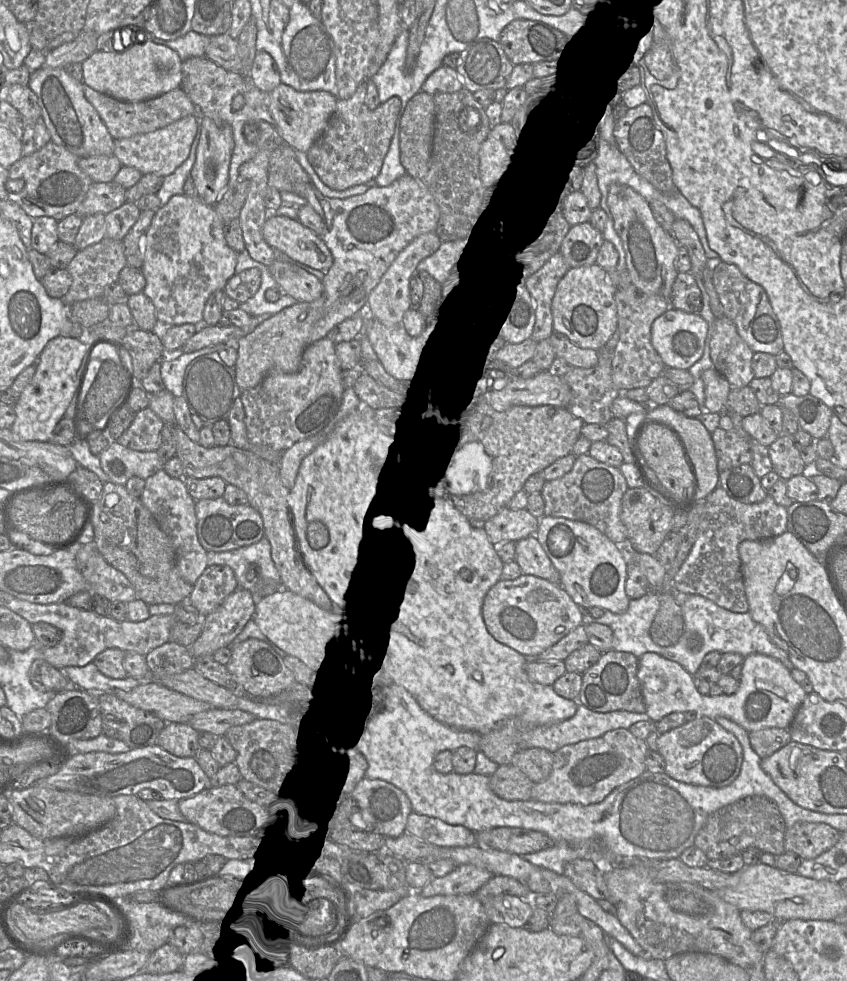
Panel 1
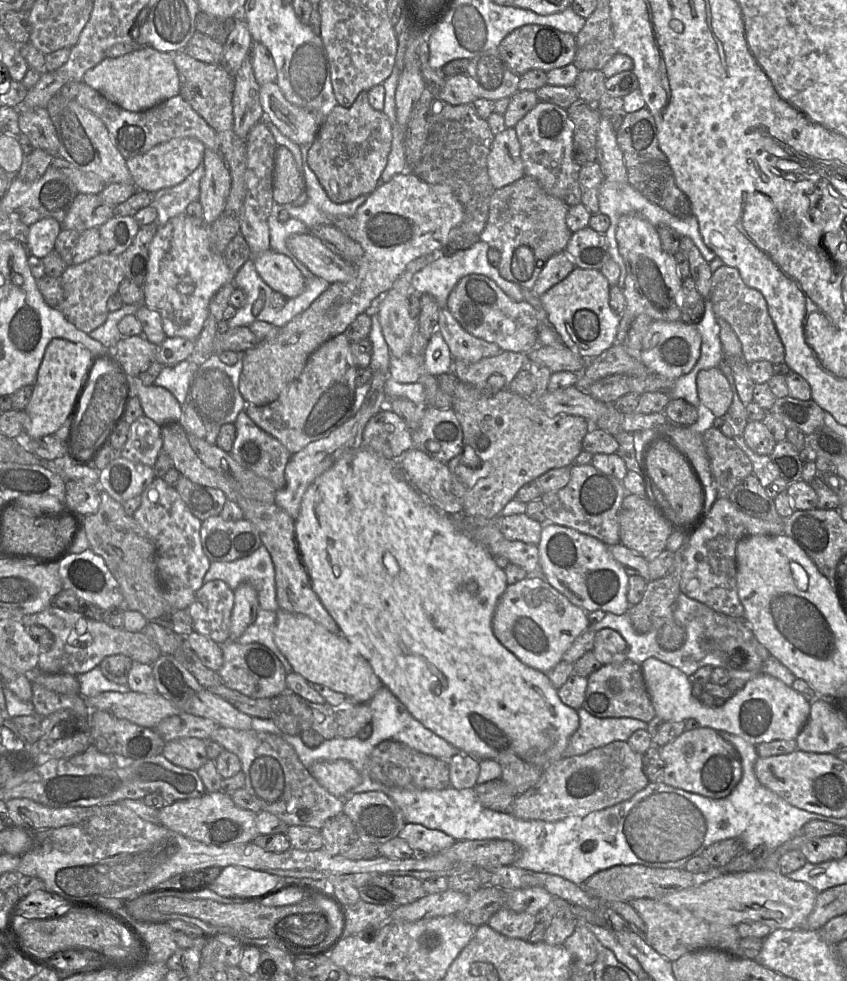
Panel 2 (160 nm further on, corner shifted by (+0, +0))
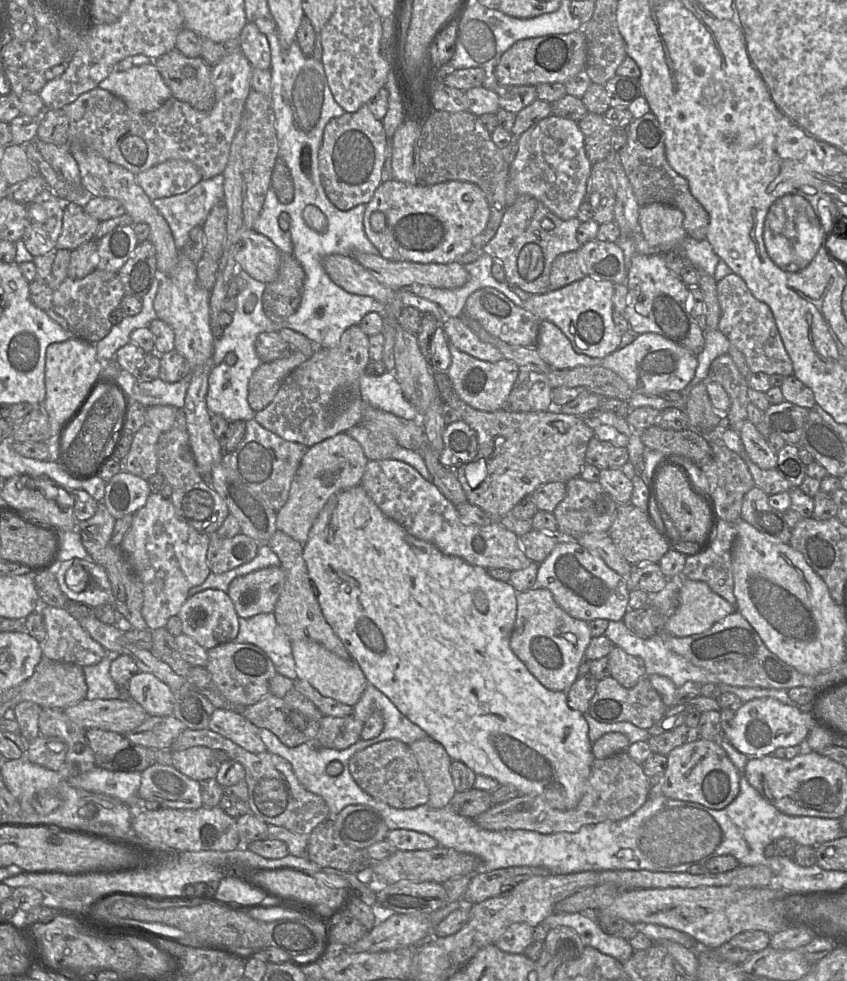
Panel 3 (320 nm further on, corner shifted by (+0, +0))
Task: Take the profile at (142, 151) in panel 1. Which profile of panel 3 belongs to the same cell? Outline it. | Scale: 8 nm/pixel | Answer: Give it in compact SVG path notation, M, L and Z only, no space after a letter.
M171 159L135 175L136 182L151 200L183 194L202 180L193 163Z

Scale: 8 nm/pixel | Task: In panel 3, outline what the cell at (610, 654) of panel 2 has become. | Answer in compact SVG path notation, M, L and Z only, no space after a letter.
M614 646L607 657L611 676L625 688L632 688L647 677L643 660L627 654L622 648Z

